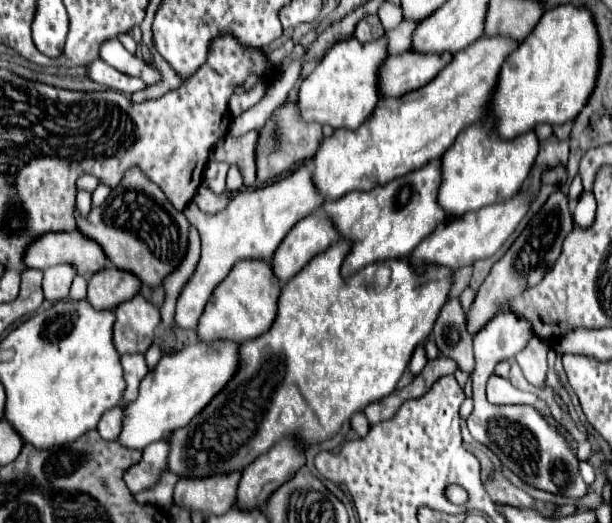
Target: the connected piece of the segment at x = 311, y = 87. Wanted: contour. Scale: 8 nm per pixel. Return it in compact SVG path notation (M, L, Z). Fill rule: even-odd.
M354 37L334 43L316 69L302 81L298 93L298 113L304 123L330 125L334 129L358 129L374 109L378 95L378 65L386 57L386 39L360 43Z

